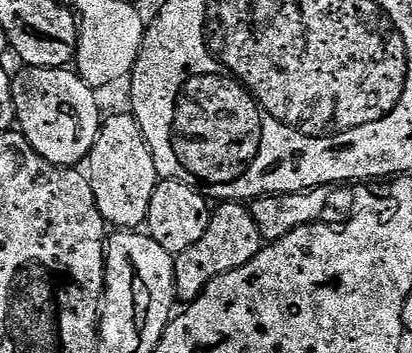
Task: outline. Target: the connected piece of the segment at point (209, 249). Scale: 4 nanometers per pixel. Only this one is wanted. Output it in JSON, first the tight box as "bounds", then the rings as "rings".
{"bounds":[108,202,263,306],"rings":[[[226,202],[217,208],[213,211],[210,224],[200,242],[194,243],[189,250],[179,253],[176,257],[149,235],[130,230],[113,233],[114,236],[112,234],[108,240],[109,249],[114,252],[125,252],[126,250],[126,258],[130,261],[134,261],[135,258],[154,258],[154,284],[152,284],[154,296],[160,292],[160,296],[156,296],[158,304],[164,304],[164,306],[168,302],[176,304],[178,300],[177,293],[174,292],[176,275],[194,276],[198,274],[203,275],[202,277],[205,277],[206,280],[214,280],[215,277],[222,276],[233,269],[242,268],[262,249],[260,244],[254,244],[254,240],[263,239],[260,227],[256,223],[251,223],[249,211],[243,205]]]}

